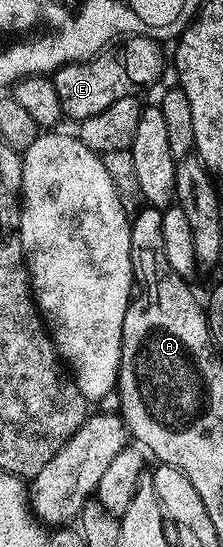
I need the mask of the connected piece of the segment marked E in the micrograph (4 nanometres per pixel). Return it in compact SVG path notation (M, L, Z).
M132 36L123 39L117 46L107 47L89 60L59 68L52 79L63 117L70 119L71 116L74 122L87 120L92 118L92 114L100 114L104 106L112 106L112 102L125 96L138 96L141 88L152 87L161 78L162 67L168 64L167 57L166 60L162 57L162 48L163 45L151 36Z

